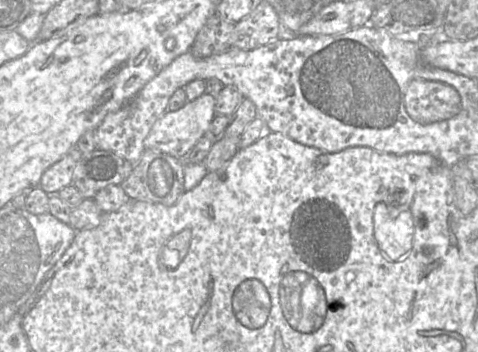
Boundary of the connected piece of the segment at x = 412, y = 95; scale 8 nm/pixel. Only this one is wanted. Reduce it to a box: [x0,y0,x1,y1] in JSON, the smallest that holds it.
[405,79,461,124]

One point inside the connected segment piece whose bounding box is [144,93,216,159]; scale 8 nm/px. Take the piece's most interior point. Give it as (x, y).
(176, 132)

